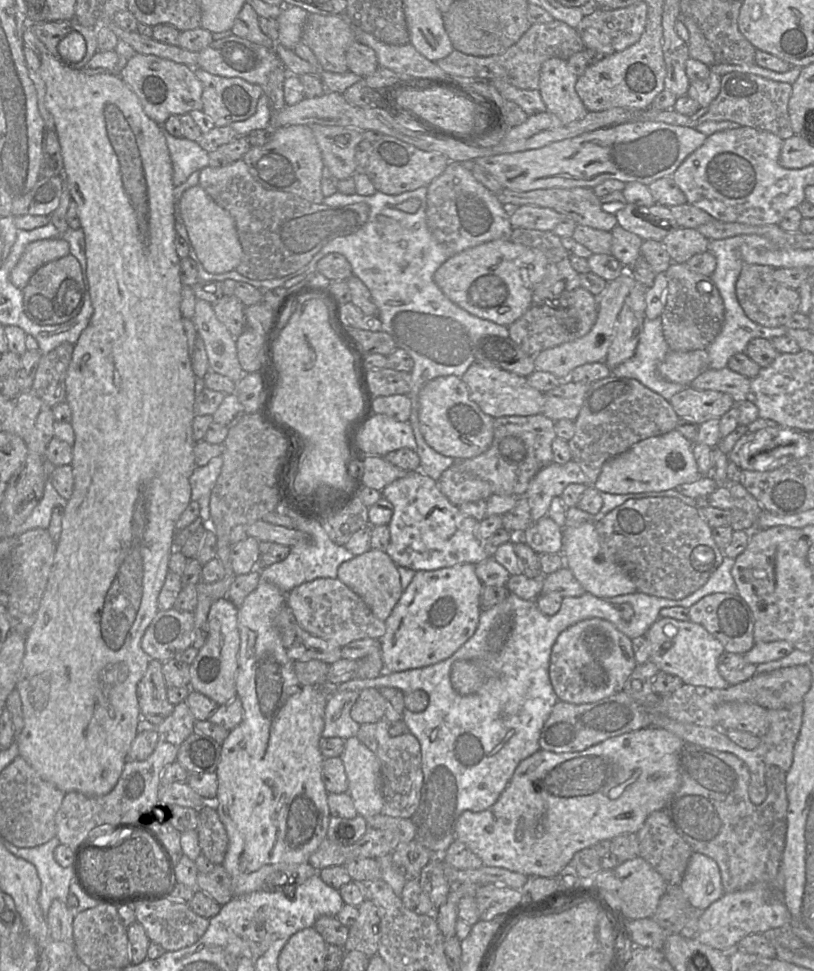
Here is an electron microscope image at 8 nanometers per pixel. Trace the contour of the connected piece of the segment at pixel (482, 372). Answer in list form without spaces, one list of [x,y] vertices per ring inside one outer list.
[[[474,362],[461,377],[468,387],[470,398],[480,409],[493,418],[504,416],[531,416],[542,414],[544,393],[532,388],[526,377]]]

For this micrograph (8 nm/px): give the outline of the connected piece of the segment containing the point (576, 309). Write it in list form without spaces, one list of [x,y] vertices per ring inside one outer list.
[[[582,287],[564,292],[560,297],[544,303],[532,304],[515,322],[508,326],[509,337],[530,356],[572,342],[585,336],[597,319],[597,298]]]

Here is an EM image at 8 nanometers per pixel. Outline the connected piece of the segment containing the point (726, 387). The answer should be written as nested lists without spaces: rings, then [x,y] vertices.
[[[728,367],[721,369],[708,368],[691,383],[696,390],[715,390],[728,393],[735,403],[748,400],[751,379]]]

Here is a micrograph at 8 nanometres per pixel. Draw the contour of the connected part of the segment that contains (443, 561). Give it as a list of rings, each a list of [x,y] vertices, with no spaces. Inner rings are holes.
[[[419,468],[408,471],[405,477],[393,481],[381,493],[394,507],[388,524],[391,540],[386,553],[397,566],[432,571],[464,563],[477,565],[493,558],[498,547],[490,545],[490,538],[481,542],[475,537],[478,521],[463,514],[442,494],[437,481],[422,474]]]

